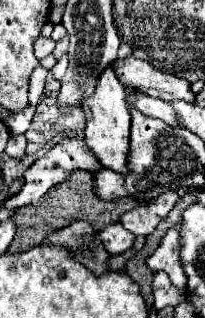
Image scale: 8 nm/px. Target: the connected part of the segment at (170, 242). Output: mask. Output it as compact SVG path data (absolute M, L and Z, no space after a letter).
M180 225L168 229L160 247L154 251L154 255L148 257L146 263L154 273L156 271L168 273L172 283L180 291L186 291L186 275L184 275L184 267L180 263Z

